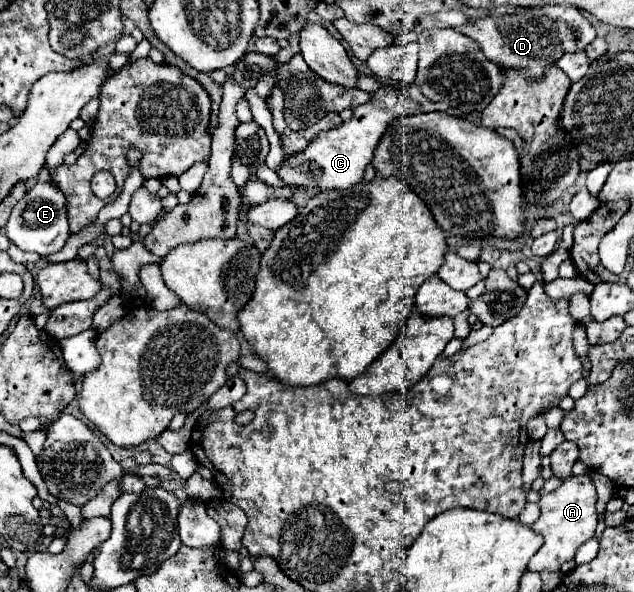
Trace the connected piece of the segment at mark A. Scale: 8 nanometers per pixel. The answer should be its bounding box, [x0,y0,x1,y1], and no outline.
[528,476,598,572]

